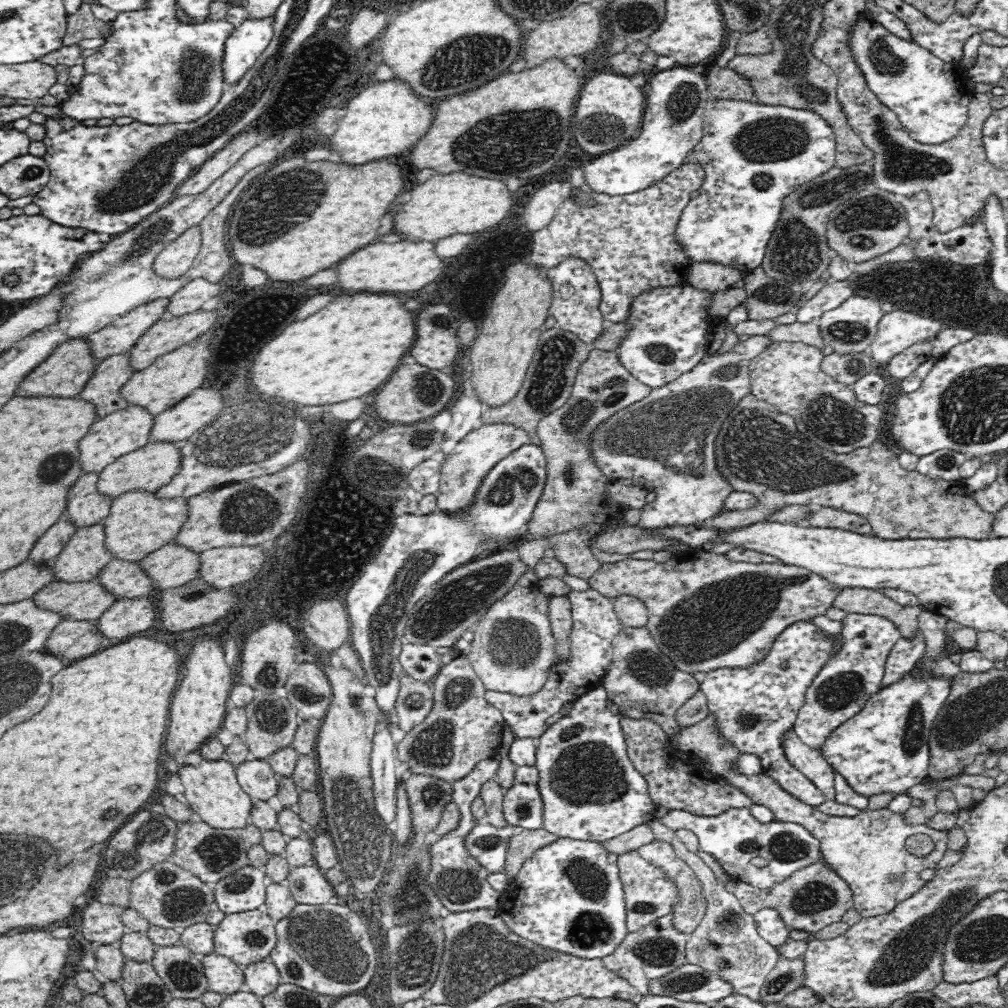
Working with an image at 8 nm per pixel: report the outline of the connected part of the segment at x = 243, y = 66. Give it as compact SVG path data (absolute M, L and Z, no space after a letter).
M273 18L244 20L226 39L221 58L221 80L235 85L259 60L273 37Z

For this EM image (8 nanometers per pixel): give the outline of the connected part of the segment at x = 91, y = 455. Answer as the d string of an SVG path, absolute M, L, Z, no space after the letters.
M128 406L117 410L104 418L99 418L88 434L79 442L80 454L82 454L83 473L89 471L99 474L113 461L125 454L138 450L151 442L151 432L155 426L155 415L142 406Z

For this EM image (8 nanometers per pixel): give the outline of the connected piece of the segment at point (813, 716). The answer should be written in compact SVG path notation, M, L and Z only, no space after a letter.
M846 614L842 623L842 632L838 634L838 642L842 645L812 680L792 728L805 745L819 750L840 725L855 717L866 701L880 690L886 659L901 638L899 627L885 616Z

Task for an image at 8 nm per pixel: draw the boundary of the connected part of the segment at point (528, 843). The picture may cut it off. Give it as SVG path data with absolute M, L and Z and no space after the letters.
M544 828L536 830L521 829L521 832L511 839L510 850L507 855L507 865L504 872L507 874L509 881L511 882L520 872L524 861L535 854L536 850L552 845L552 842L558 840L559 837L556 834L551 834Z

